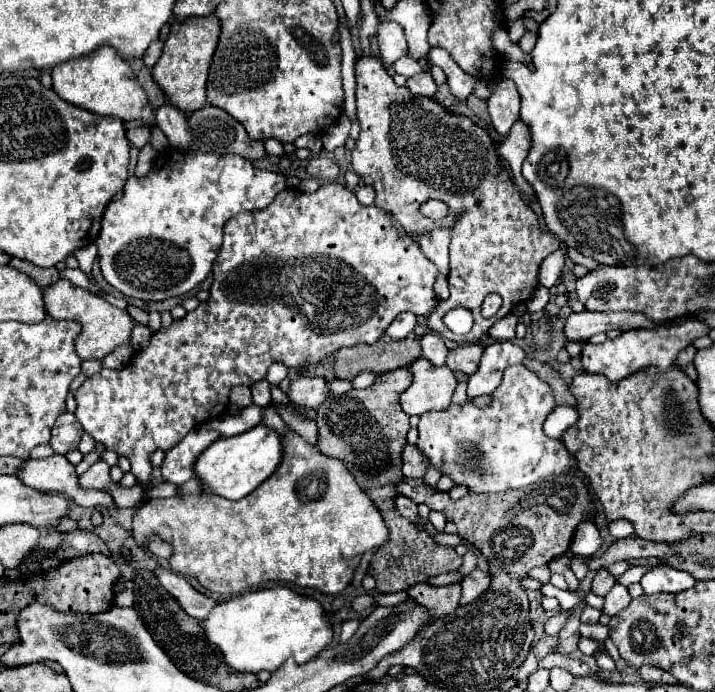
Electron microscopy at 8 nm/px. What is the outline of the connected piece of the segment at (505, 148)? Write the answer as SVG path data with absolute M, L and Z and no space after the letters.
M518 121L514 123L514 135L506 137L502 145L498 145L498 153L510 163L513 181L519 191L531 197L536 197L531 185L522 175L521 168L530 150L530 132L526 131Z

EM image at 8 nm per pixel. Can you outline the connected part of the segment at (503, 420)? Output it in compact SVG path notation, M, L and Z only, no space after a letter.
M510 365L504 371L502 385L492 395L492 405L488 409L478 409L472 403L464 407L450 405L444 411L430 411L420 417L418 423L418 449L422 449L432 465L438 465L442 473L450 475L454 483L466 485L474 493L498 493L506 489L522 489L550 475L570 473L576 467L576 459L566 451L562 441L550 439L542 433L542 423L554 409L554 395L550 387L538 379L524 365Z

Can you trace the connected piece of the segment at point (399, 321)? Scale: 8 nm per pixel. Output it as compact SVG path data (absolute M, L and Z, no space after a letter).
M400 313L386 329L386 335L392 339L404 339L414 329L414 325L416 325L416 317L412 313Z

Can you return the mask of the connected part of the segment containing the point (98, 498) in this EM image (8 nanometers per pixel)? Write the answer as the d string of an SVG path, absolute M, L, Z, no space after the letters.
M52 455L38 461L28 459L22 471L18 471L18 477L22 479L22 483L26 481L26 485L32 489L68 495L82 507L102 505L110 509L110 503L114 503L114 499L108 497L108 493L80 487L74 465L64 455Z

